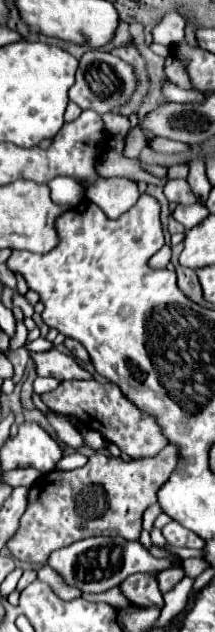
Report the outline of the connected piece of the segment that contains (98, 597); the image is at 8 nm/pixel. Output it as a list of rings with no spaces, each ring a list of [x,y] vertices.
[[[119,586],[107,590],[107,592],[101,592],[101,594],[85,594],[83,598],[85,598],[85,600],[91,600],[91,602],[109,602],[111,606],[117,606],[117,608],[125,608],[125,606],[131,604],[131,602],[125,598],[125,594],[121,592]]]

